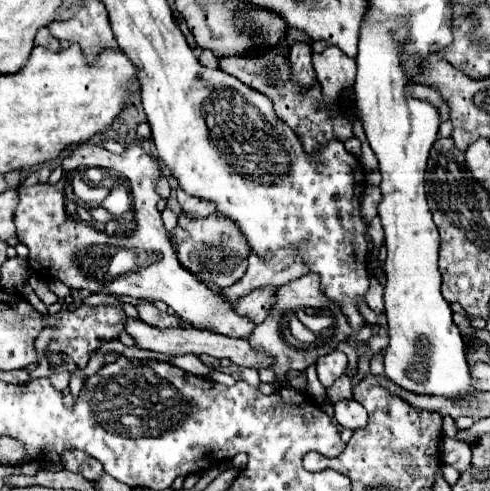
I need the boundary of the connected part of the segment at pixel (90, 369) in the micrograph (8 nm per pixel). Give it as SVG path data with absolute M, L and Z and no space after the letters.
M98 354L91 357L87 366L84 369L78 369L81 372L84 380L87 380L89 376L97 373L105 365L105 354Z

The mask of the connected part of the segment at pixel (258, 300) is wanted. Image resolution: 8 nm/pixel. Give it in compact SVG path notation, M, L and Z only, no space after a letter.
M265 286L265 288L257 288L249 292L247 296L239 298L237 312L243 316L249 316L255 324L263 322L265 316L275 306L275 292L277 292L275 286Z

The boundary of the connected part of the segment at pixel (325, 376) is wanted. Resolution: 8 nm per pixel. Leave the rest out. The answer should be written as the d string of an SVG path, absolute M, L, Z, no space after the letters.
M331 352L331 354L323 356L323 358L319 358L315 362L315 368L317 368L319 382L325 388L329 388L345 372L345 368L347 368L347 356L343 352Z

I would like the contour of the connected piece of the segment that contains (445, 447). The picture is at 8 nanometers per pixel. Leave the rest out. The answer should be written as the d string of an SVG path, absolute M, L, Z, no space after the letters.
M443 438L439 444L441 456L445 464L451 464L459 472L465 472L471 468L471 448L463 446L463 442L457 442L453 438Z

